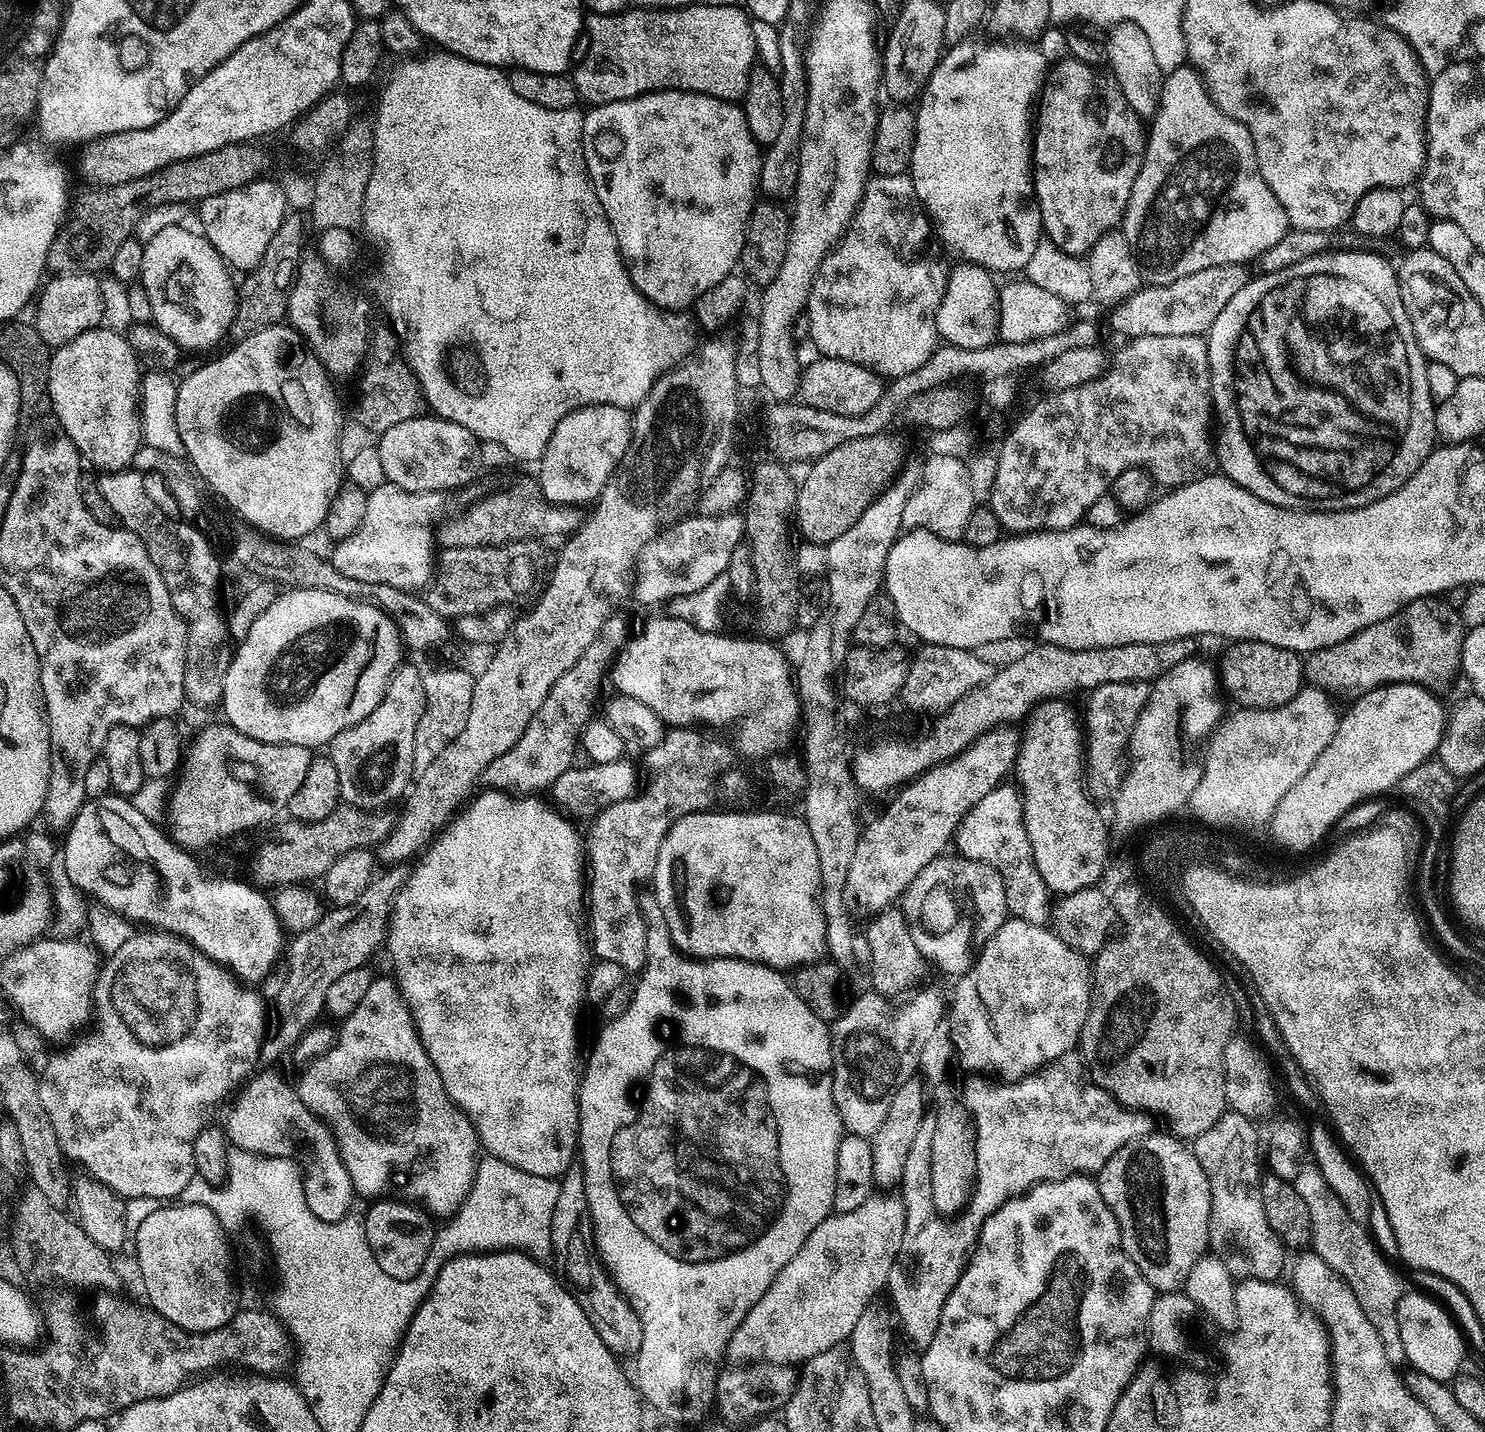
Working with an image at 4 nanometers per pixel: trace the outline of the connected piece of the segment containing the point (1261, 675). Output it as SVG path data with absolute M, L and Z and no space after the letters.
M1241 640L1229 648L1232 649L1224 656L1224 668L1222 664L1222 686L1240 703L1241 709L1281 708L1305 687L1305 661L1301 653L1257 640Z

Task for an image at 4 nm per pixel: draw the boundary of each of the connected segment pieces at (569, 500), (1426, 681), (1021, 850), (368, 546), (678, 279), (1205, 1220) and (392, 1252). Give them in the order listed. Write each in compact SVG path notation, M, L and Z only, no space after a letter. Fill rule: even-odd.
M588 404L585 408L566 414L554 434L550 434L550 442L546 442L546 450L540 455L539 493L554 505L591 505L600 499L600 491L618 466L622 454L626 454L631 437L632 418L627 408Z
M1421 598L1410 602L1402 610L1366 626L1361 632L1355 632L1350 638L1338 642L1329 648L1311 653L1307 661L1312 663L1312 677L1309 685L1323 688L1329 694L1341 692L1347 698L1363 696L1365 692L1379 688L1382 684L1421 684L1423 688L1441 690L1461 671L1462 642L1466 625L1460 619L1459 611L1451 608L1444 598Z
M1011 782L990 790L982 802L978 802L966 814L966 818L956 827L954 848L965 860L981 860L996 869L1004 877L1008 888L1007 911L1014 914L1015 919L1030 922L1034 926L1045 926L1051 921L1054 907L1053 893L1049 892L1046 882L1036 880L1038 866L1034 866L1034 858L1026 826L1024 825L1024 802L1021 793ZM1016 872L1020 876L1028 876L1028 880L1016 880Z
M387 482L379 484L368 492L362 526L330 552L332 565L346 578L358 578L358 582L382 582L411 593L420 590L416 588L427 589L438 564L438 536L434 530L432 533L432 527L444 500L442 492L411 492Z
M668 88L664 92L647 92L644 96L635 96L622 102L597 104L587 110L589 112L583 113L584 125L580 135L580 144L584 148L584 161L588 167L588 176L592 179L592 185L598 194L598 202L610 222L612 233L620 247L620 254L624 258L624 269L627 270L632 285L648 300L648 303L661 310L691 309L696 300L702 298L706 290L710 290L710 286L718 286L722 278L737 271L740 255L744 249L748 216L752 213L752 205L758 196L762 148L746 126L743 107L739 103L719 100L701 92L679 92Z
M1149 1134L1122 1146L1095 1177L1118 1222L1122 1246L1157 1293L1183 1289L1194 1262L1209 1251L1210 1182L1195 1151L1171 1135Z
M388 1198L373 1199L368 1213L363 1213L366 1242L370 1242L370 1250L374 1250L378 1266L382 1266L390 1278L412 1280L423 1270L426 1254L430 1254L430 1246L436 1236L433 1217L421 1205L407 1199L384 1199Z

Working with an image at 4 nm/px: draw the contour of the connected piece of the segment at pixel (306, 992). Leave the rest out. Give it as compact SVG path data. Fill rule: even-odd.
M407 863L393 864L384 871L372 880L358 902L329 909L330 912L323 913L316 924L302 931L293 942L291 939L286 952L288 972L274 1002L276 1027L273 1030L271 1027L260 1047L261 1065L272 1066L282 1056L287 1057L307 1028L321 1017L320 1014L323 1015L327 990L332 983L345 972L365 965L369 957L385 943L392 907L400 888L408 881L410 868Z

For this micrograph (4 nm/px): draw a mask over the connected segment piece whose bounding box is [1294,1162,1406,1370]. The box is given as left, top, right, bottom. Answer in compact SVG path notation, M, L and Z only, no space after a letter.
M1312 1162L1305 1163L1298 1170L1295 1178L1295 1186L1302 1202L1310 1210L1310 1226L1312 1227L1312 1243L1317 1256L1326 1262L1336 1273L1343 1278L1350 1286L1350 1290L1356 1288L1354 1298L1358 1298L1358 1306L1364 1304L1362 1310L1374 1330L1378 1330L1378 1338L1382 1338L1382 1346L1386 1346L1386 1358L1390 1358L1390 1366L1400 1370L1405 1367L1404 1347L1402 1346L1402 1330L1398 1330L1398 1302L1404 1295L1405 1285L1400 1285L1401 1273L1394 1267L1388 1272L1392 1264L1384 1268L1389 1261L1383 1252L1376 1256L1379 1248L1372 1252L1376 1245L1374 1240L1368 1244L1369 1229L1363 1223L1350 1218L1349 1211L1342 1204L1342 1201L1330 1188L1322 1172Z

